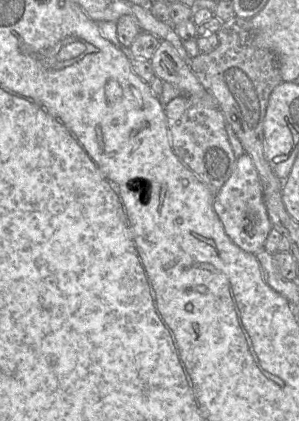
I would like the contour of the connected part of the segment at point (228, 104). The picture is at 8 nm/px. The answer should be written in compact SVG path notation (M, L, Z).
M235 16L223 22L216 34L218 46L212 52L200 53L194 58L189 58L189 66L217 103L217 107L240 140L246 154L253 160L263 190L273 190L282 196L283 181L275 175L265 156L263 128L269 97L274 88L283 81L277 56L268 49L255 46L251 19Z

